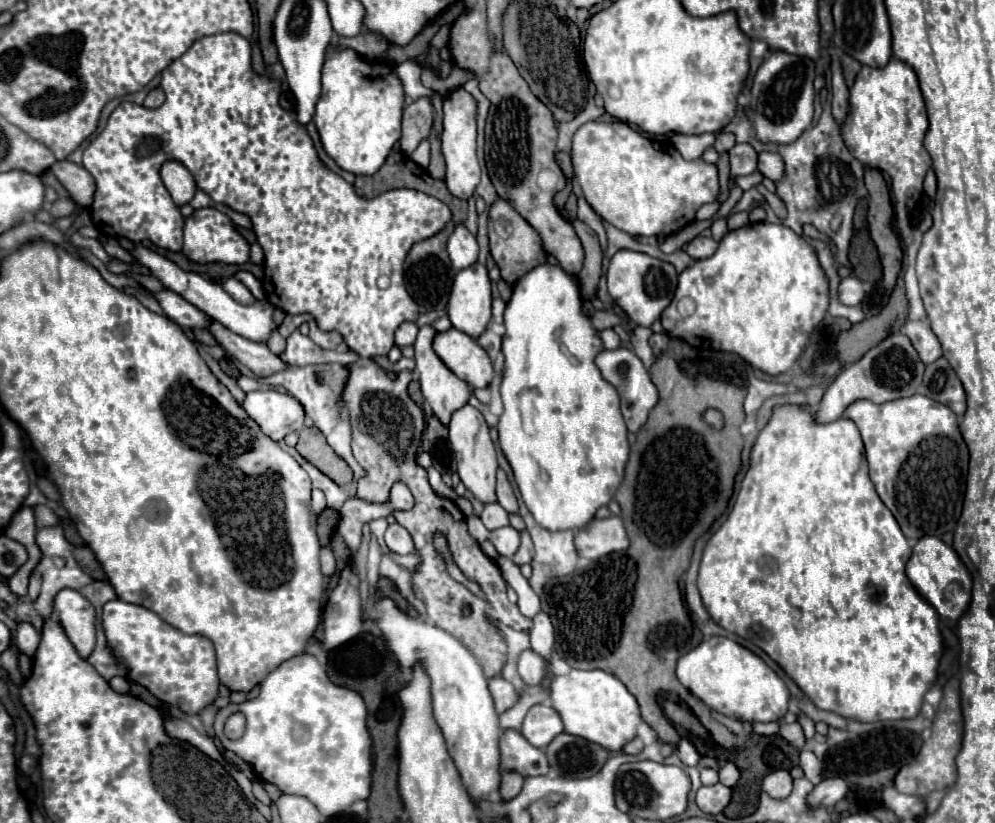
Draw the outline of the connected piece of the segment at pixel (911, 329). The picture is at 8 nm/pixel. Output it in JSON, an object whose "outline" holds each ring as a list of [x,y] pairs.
{"outline":[[[907,322],[903,332],[909,336],[911,344],[915,346],[923,364],[931,364],[941,356],[941,344],[927,322]]]}

